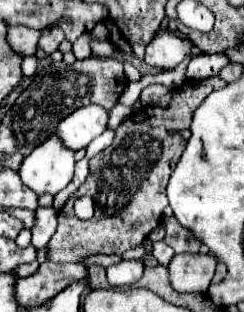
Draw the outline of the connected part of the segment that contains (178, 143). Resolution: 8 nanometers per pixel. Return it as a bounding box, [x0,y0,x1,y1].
[46,76,226,264]

